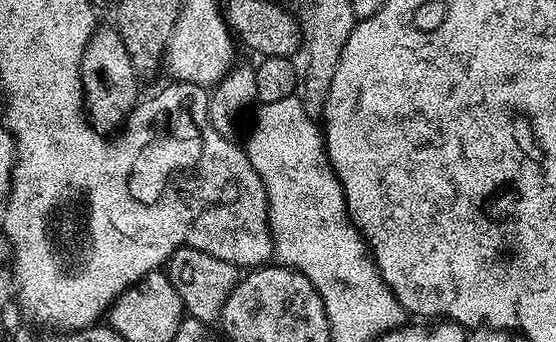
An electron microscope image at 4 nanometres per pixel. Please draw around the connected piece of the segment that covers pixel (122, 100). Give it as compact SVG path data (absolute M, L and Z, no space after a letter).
M97 27L88 39L82 54L80 81L84 87L84 111L89 124L101 134L115 133L128 119L142 96L141 81L134 70L134 62L130 62L130 54L126 54L126 45L122 43L115 27Z

